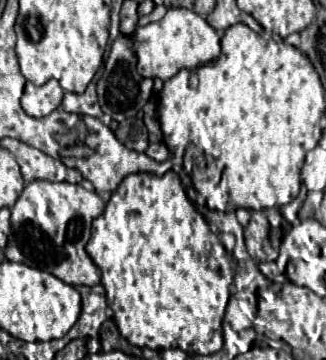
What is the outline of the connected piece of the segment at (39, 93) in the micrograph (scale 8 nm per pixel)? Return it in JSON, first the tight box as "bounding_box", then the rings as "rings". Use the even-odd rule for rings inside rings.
{"bounding_box":[22,80,64,116],"rings":[[[48,80],[42,86],[34,86],[32,82],[26,82],[24,96],[22,96],[22,108],[30,116],[46,116],[54,108],[60,106],[64,96],[64,90],[60,88],[58,80]]]}

